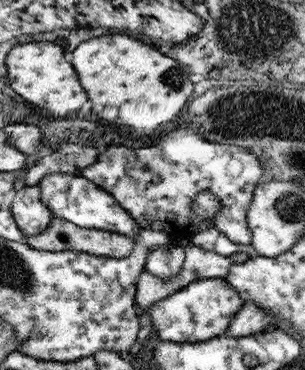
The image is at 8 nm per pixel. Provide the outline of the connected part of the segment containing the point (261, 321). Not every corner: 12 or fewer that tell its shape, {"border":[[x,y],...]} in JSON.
{"border":[[245,300],[233,316],[226,338],[250,336],[273,318]]}

